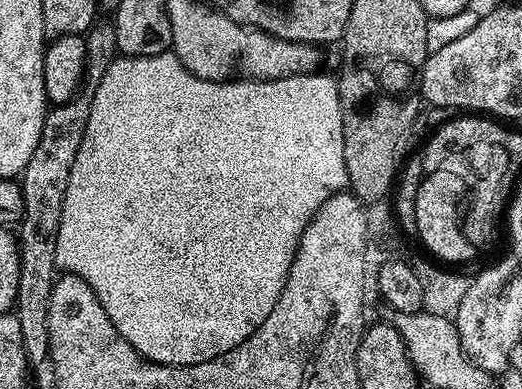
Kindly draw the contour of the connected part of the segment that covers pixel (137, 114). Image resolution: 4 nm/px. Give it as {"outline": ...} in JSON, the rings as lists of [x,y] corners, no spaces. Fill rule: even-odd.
{"outline":[[[172,51],[154,56],[121,56],[109,61],[107,70],[103,78],[92,89],[93,96],[89,100],[89,117],[87,118],[87,130],[83,134],[83,142],[79,142],[79,154],[75,154],[75,166],[71,166],[71,178],[67,178],[67,194],[63,198],[63,214],[59,218],[59,234],[57,235],[57,245],[55,246],[55,262],[62,273],[72,274],[83,278],[91,286],[91,290],[99,298],[99,302],[107,310],[111,322],[117,327],[117,332],[140,356],[146,360],[152,360],[155,364],[171,364],[180,366],[182,364],[198,364],[207,362],[235,346],[239,342],[246,340],[255,329],[261,325],[271,314],[275,302],[285,285],[285,279],[289,276],[289,271],[293,265],[293,259],[297,253],[297,247],[301,241],[303,230],[311,222],[311,218],[331,198],[335,193],[342,191],[349,183],[347,166],[343,158],[343,110],[341,109],[341,89],[338,81],[329,76],[324,76],[324,71],[304,72],[294,76],[284,76],[274,80],[204,80],[179,62],[179,58],[174,56]]]}

